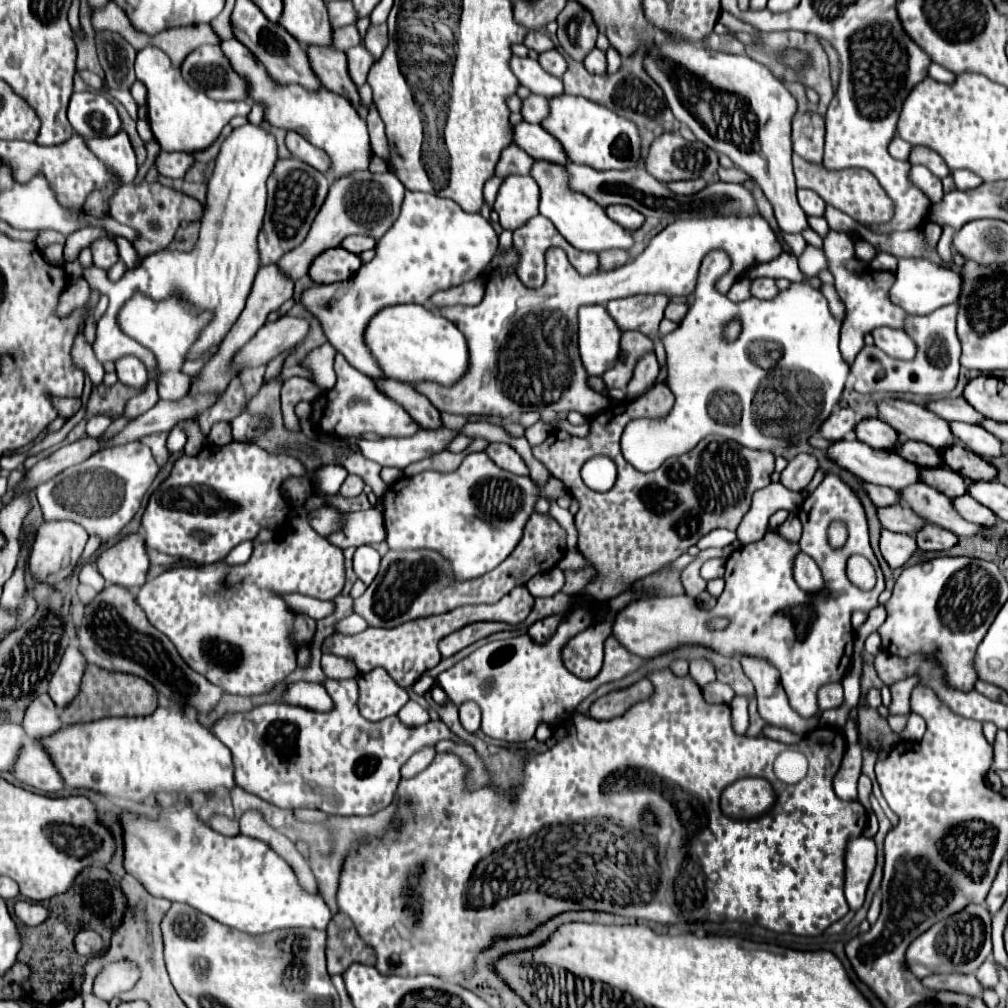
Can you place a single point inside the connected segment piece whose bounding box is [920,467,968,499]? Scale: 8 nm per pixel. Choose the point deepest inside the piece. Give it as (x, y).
(948, 482)

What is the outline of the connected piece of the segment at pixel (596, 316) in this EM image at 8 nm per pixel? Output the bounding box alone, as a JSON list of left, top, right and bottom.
[578,305,622,375]

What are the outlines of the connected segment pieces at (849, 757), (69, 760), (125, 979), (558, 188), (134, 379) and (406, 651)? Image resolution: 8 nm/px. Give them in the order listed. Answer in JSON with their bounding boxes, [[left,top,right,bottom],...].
[[834,743,862,801],[40,705,236,803],[94,959,140,1001],[530,161,634,253],[114,355,148,389],[322,587,534,687]]

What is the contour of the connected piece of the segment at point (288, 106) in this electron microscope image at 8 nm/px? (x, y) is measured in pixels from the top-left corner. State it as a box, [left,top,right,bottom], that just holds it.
[222,39,372,179]

